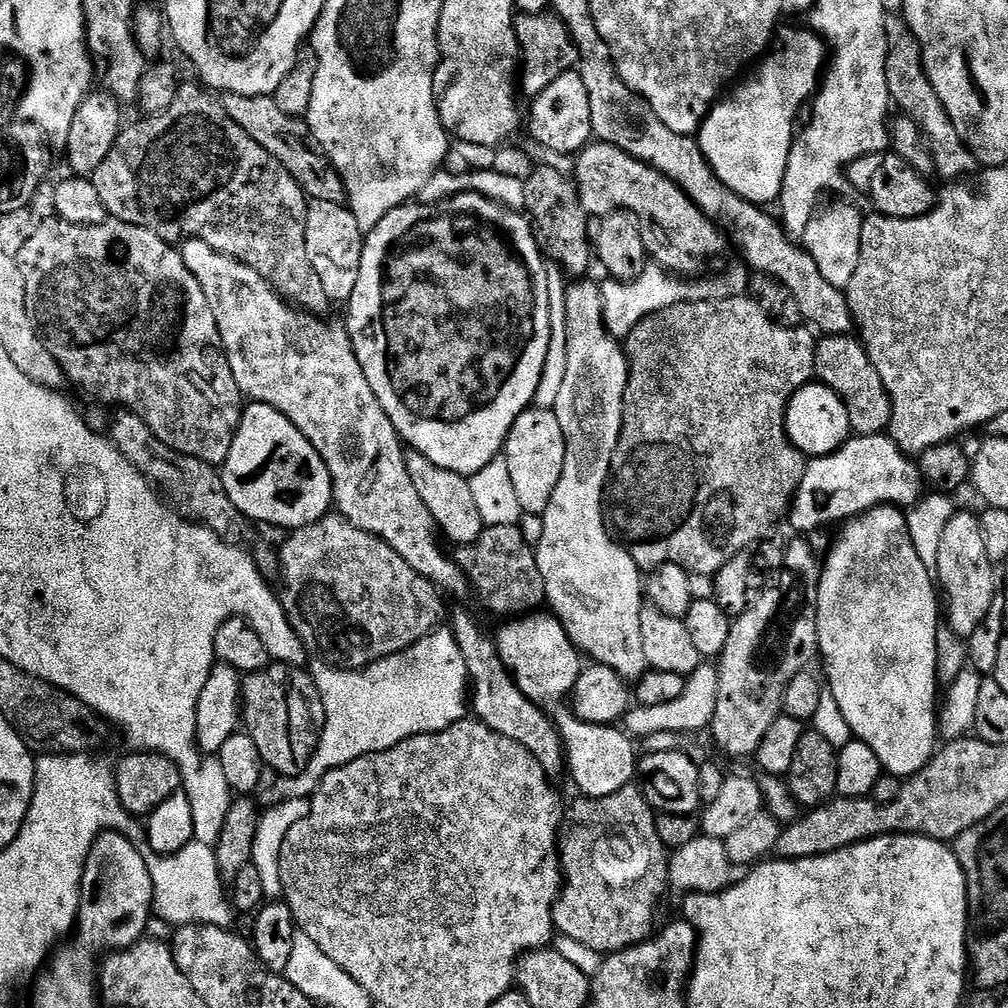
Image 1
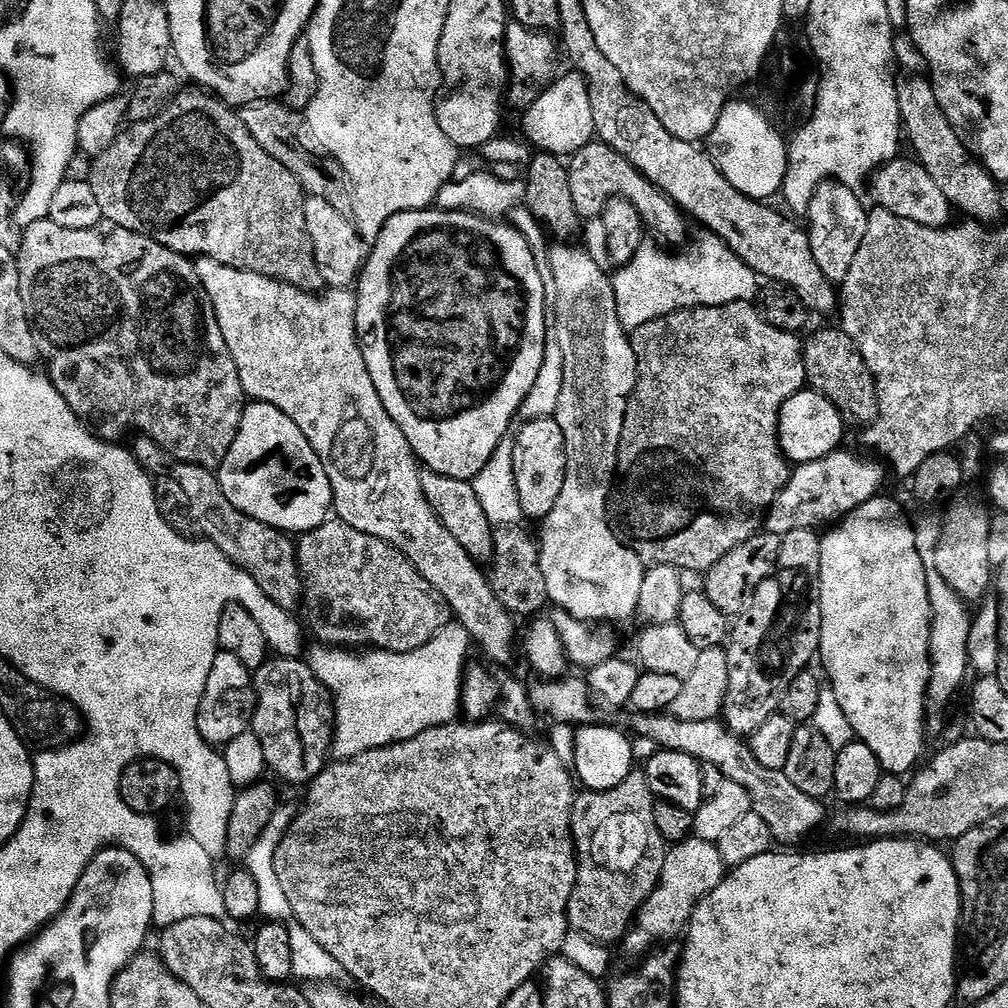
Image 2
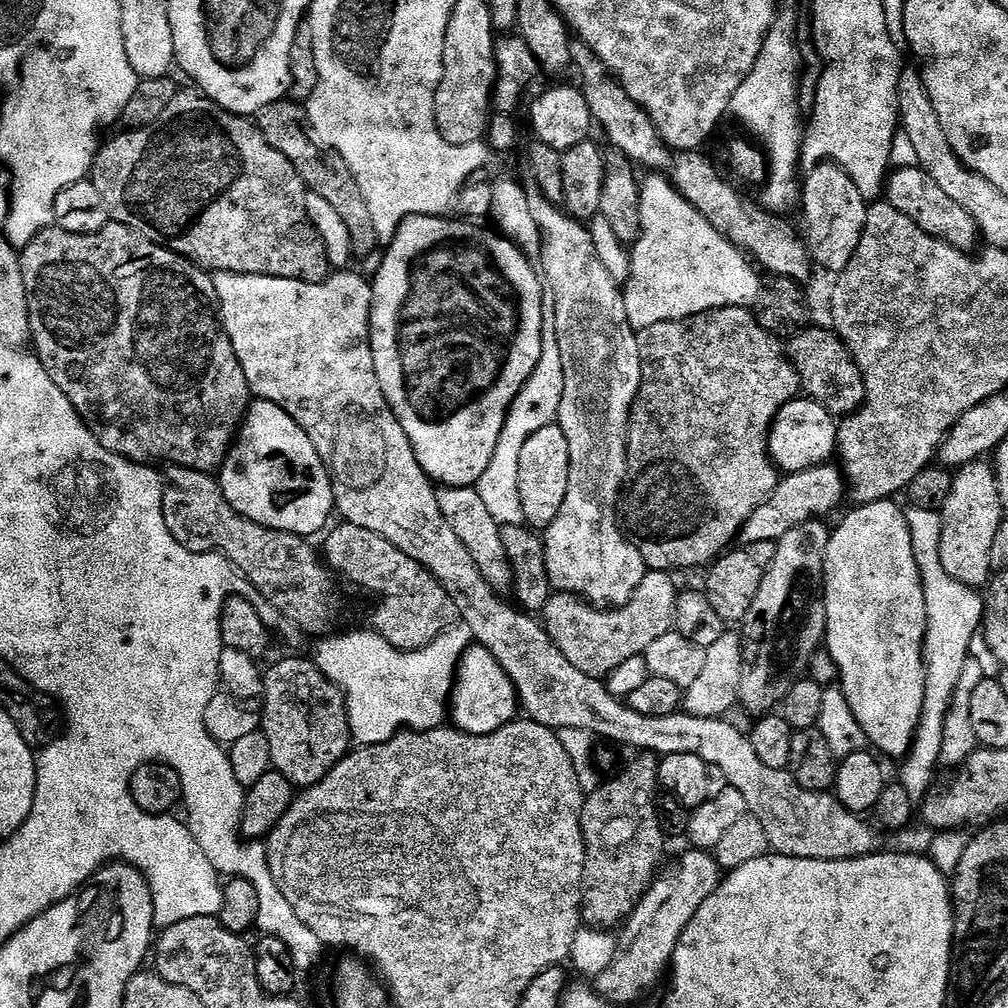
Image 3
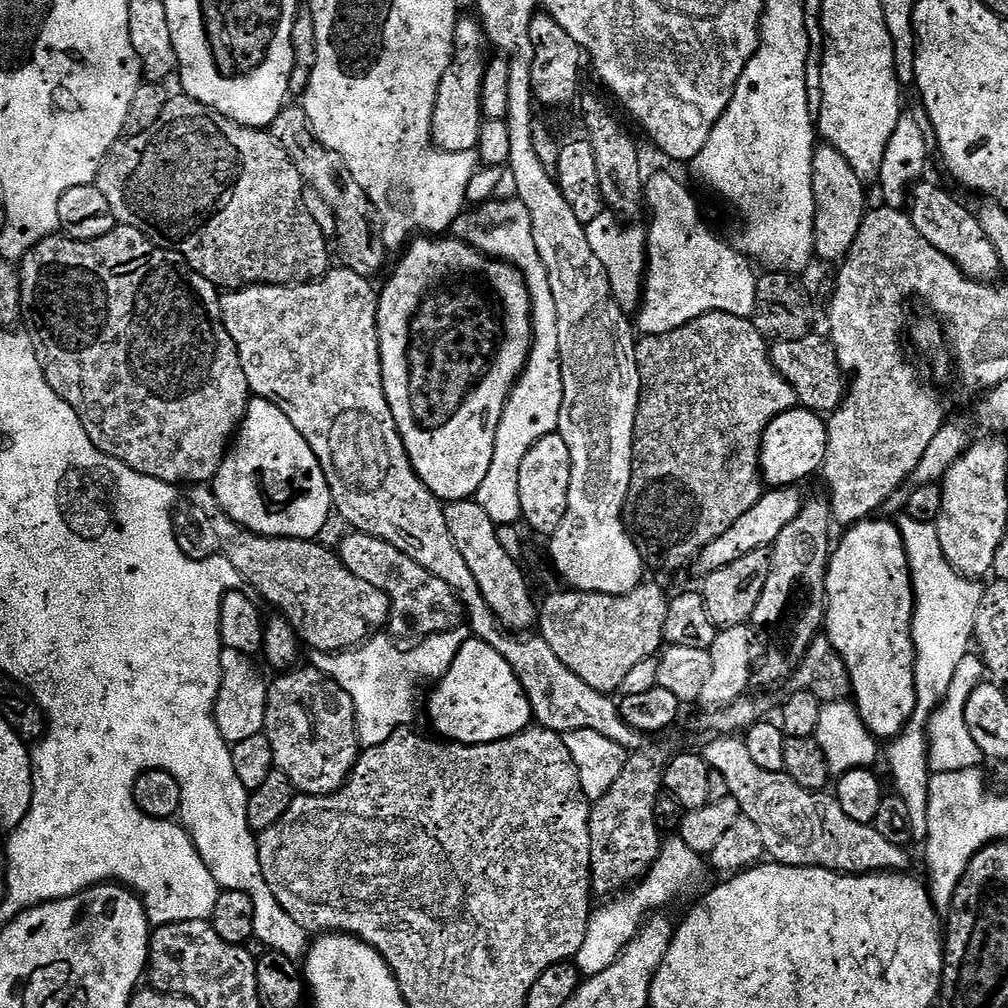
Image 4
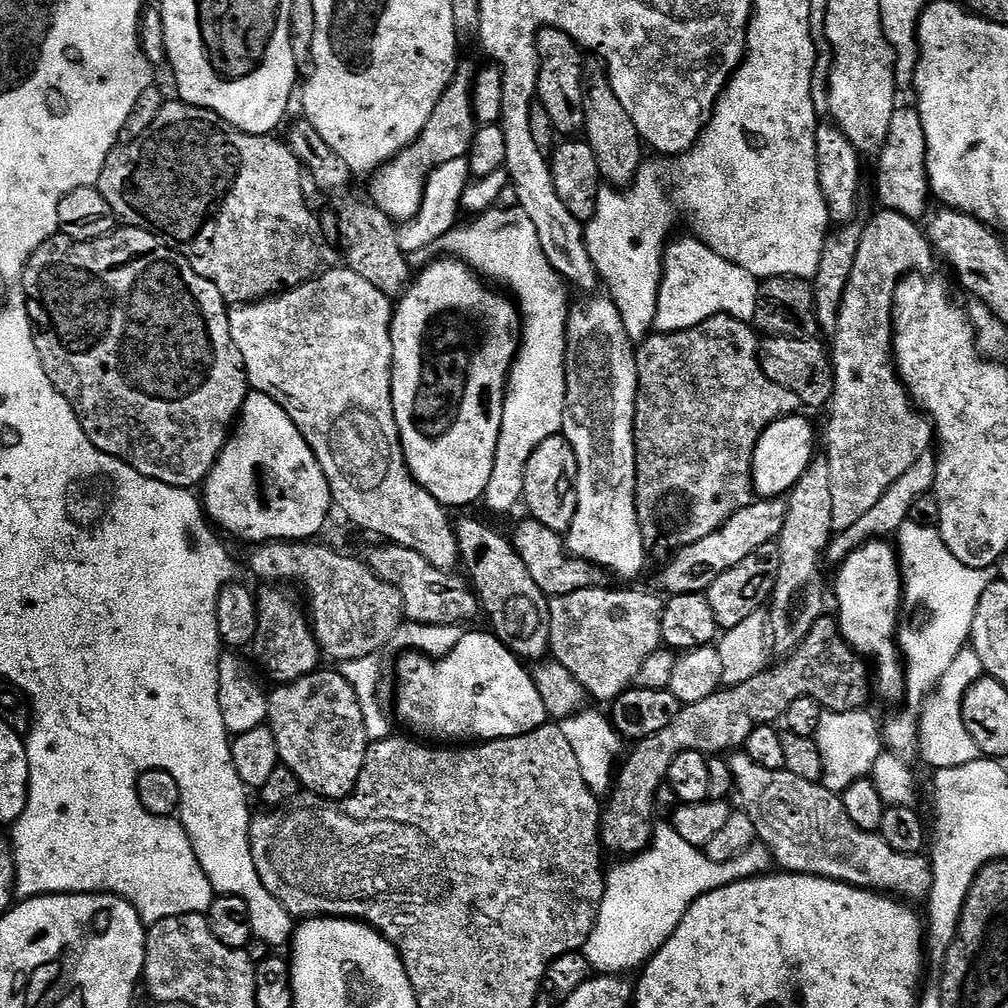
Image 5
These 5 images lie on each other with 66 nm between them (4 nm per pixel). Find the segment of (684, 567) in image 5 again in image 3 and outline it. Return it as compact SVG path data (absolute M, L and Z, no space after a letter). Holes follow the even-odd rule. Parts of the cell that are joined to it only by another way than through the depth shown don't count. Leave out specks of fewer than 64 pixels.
M835 463L819 464L816 468L801 472L789 472L777 484L774 494L770 494L768 501L758 506L754 514L750 514L750 518L740 529L739 543L778 541L782 538L782 534L794 530L794 526L811 520L828 518L828 515L840 503L845 503L845 500L846 477Z

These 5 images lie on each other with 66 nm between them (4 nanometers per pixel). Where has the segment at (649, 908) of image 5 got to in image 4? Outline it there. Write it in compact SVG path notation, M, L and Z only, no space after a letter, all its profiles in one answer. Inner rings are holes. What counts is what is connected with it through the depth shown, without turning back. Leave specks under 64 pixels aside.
M679 838L665 839L660 845L656 861L644 873L642 879L615 898L609 899L605 908L597 907L589 916L584 941L574 957L574 963L581 973L585 977L593 976L606 970L606 966L616 961L620 957L620 951L636 936L637 930L646 919L646 914L663 909L660 907L670 903L699 874L700 860L701 853L690 850L686 842Z

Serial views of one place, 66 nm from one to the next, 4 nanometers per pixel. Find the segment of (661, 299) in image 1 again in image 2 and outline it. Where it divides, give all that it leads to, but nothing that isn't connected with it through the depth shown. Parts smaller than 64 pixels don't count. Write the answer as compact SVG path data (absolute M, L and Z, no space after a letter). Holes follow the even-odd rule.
M704 230L699 234L701 236L696 241L693 239L691 243L684 246L689 248L681 247L679 250L665 250L659 243L645 242L642 246L638 246L638 254L634 254L629 264L623 265L617 271L620 273L612 276L618 318L624 328L631 330L638 326L646 326L646 322L654 322L654 318L669 316L672 312L681 312L687 308L726 306L730 302L752 302L757 299L756 272L750 270L750 266L746 266L746 262L742 262L742 258L738 258L738 254L729 250L727 244L719 240L713 232Z

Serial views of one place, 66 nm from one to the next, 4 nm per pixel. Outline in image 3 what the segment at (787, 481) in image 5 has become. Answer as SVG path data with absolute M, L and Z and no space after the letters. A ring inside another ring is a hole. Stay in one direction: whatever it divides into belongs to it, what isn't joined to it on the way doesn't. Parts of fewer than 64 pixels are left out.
M807 398L791 400L776 416L772 424L772 431L768 434L768 452L772 456L772 463L781 473L801 472L816 468L819 464L827 464L837 455L837 417L831 416L818 402Z

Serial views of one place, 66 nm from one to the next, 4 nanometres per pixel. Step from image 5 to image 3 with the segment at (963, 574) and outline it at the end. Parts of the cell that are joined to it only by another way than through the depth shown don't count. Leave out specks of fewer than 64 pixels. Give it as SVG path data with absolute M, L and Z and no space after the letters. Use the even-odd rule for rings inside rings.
M911 506L904 508L906 522L910 526L910 538L914 546L914 558L922 578L922 590L926 594L926 618L928 628L924 631L924 673L926 688L922 694L922 714L916 727L916 736L907 756L903 757L898 783L906 790L913 802L923 801L932 790L937 779L936 768L941 767L942 734L954 694L958 690L958 678L962 678L962 666L970 658L972 639L977 639L984 622L983 599L976 600L977 589L970 588L950 578L942 570L938 516L930 510L918 510Z

